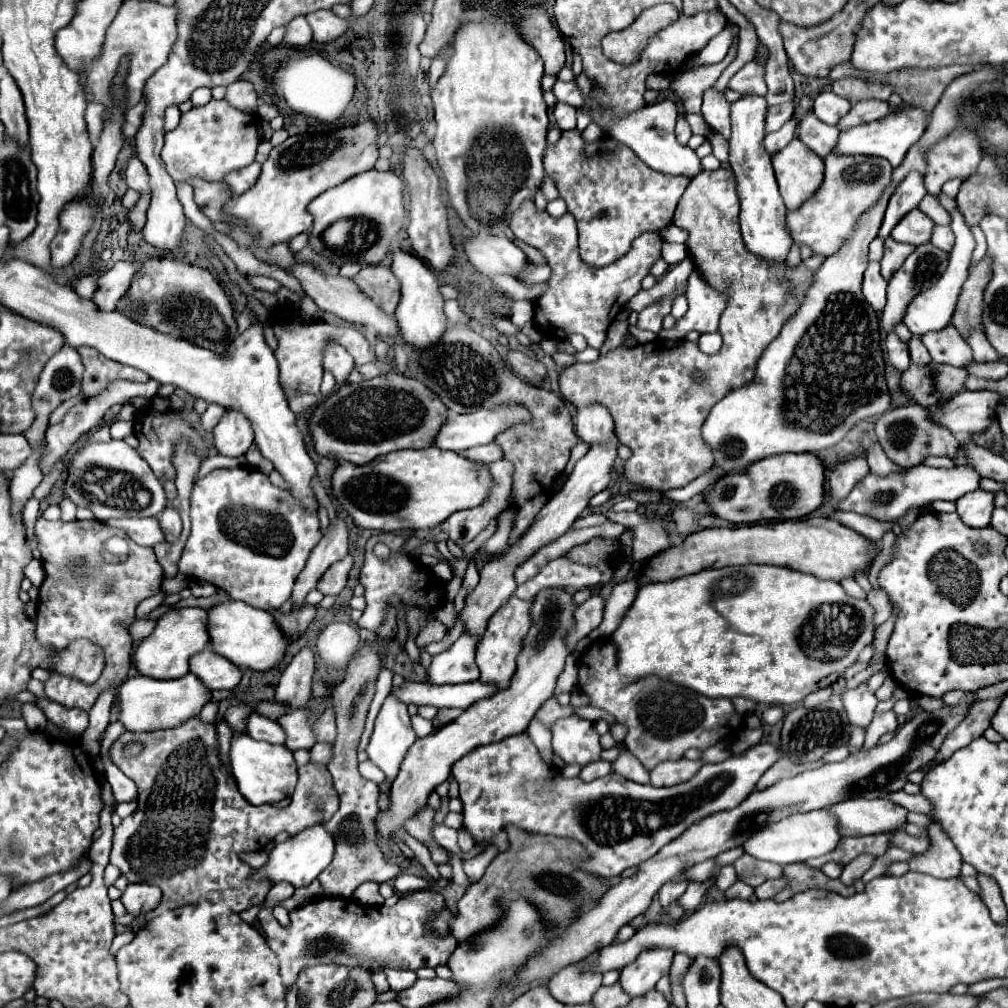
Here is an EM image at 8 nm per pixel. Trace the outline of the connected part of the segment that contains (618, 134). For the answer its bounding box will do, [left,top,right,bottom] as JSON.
[589,97,701,177]

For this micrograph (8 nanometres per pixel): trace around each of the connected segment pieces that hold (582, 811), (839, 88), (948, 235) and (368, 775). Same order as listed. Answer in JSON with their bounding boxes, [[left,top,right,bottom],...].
[[451,733,783,877],[833,79,893,103],[931,225,955,251],[359,761,385,783]]

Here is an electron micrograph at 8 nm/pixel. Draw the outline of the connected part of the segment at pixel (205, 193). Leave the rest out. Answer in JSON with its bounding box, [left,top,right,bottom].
[193,183,229,221]

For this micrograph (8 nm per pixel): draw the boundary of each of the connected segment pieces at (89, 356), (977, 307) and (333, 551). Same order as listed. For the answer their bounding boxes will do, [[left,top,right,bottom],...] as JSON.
[[79,347,149,397],[953,255,993,339],[291,515,349,607]]

